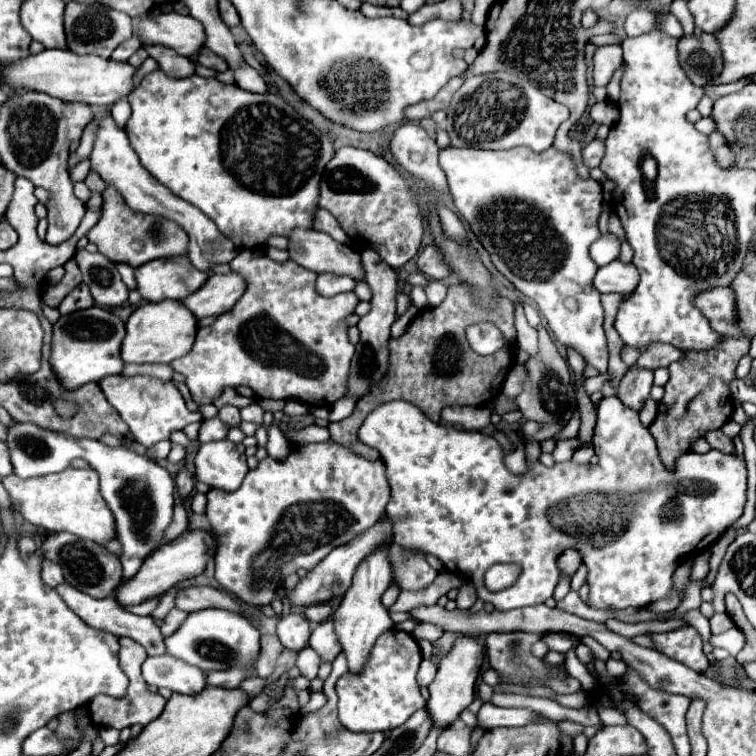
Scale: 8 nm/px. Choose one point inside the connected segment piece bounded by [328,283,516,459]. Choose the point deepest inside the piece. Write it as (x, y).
(431, 366)

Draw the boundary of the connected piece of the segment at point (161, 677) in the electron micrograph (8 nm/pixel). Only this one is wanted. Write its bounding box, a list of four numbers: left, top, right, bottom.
[142,655,206,695]

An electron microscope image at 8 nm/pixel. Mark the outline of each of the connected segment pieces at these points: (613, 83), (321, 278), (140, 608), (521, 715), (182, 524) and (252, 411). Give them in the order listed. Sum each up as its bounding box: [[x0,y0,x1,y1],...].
[[606,63,626,103],[316,275,356,297],[128,597,160,615],[478,703,546,729],[164,501,188,543],[240,401,264,425]]

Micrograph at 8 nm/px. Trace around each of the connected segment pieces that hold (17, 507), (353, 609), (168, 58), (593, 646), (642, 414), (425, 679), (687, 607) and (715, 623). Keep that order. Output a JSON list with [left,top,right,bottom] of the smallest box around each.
[[2,469,114,543],[334,547,392,671],[142,43,194,77],[580,637,608,661],[639,397,658,427],[418,659,436,685],[670,581,702,619],[710,613,734,633]]

